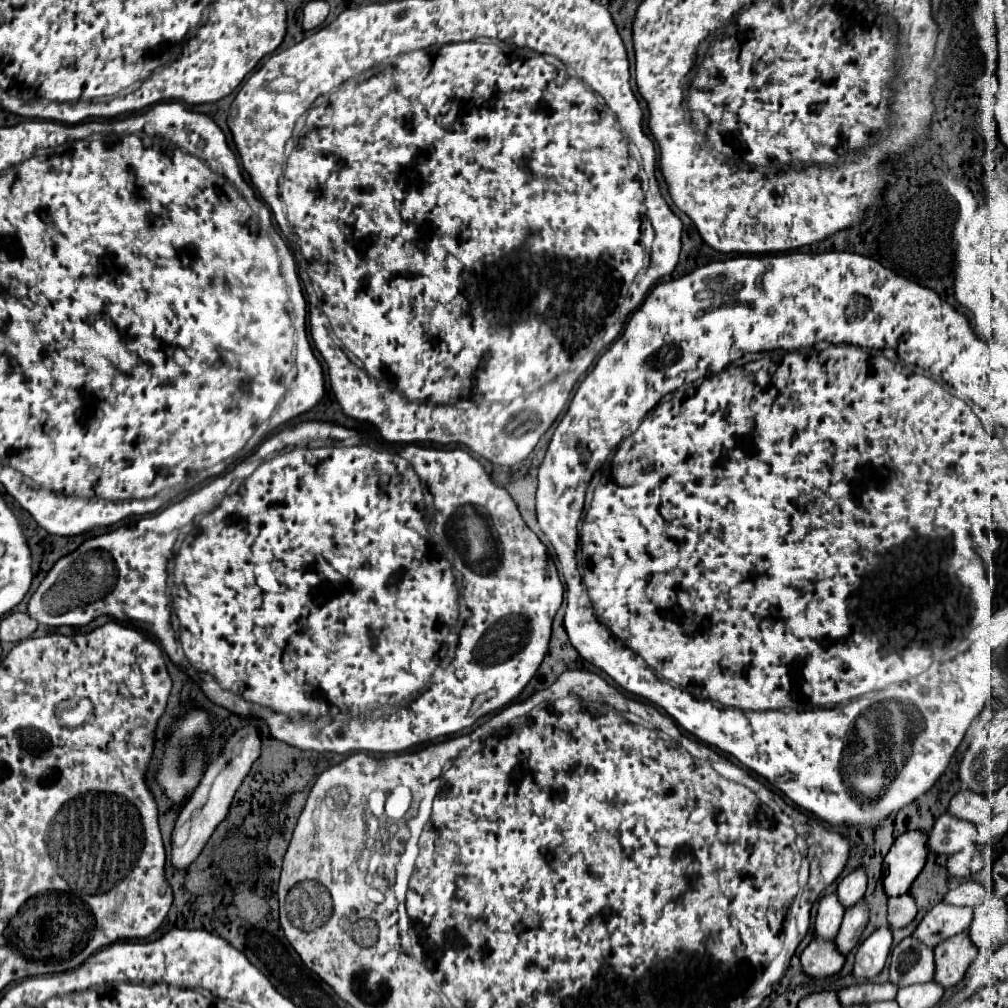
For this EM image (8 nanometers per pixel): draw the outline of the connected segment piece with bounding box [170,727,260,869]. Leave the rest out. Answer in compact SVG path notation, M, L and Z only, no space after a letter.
M242 727L232 737L228 737L222 753L208 765L198 789L186 803L186 807L180 811L174 831L172 831L172 855L170 863L174 869L186 869L202 851L218 823L226 817L230 801L234 797L234 791L240 787L242 779L248 775L252 763L260 755L260 737L254 727Z

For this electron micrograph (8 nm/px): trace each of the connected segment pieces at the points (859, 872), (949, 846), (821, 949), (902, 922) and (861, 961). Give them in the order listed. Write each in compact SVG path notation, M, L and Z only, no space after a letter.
M856 869L856 871L852 871L850 875L846 875L842 881L840 881L840 885L838 885L838 889L836 889L836 895L838 895L838 901L840 901L840 905L844 907L844 909L850 909L850 907L854 907L858 901L862 901L862 897L864 897L864 891L866 891L866 873L864 873L864 869Z
M948 813L940 815L928 833L928 849L938 855L952 855L964 849L966 845L974 843L976 837L976 827L968 821L960 821Z
M812 941L802 951L800 959L802 971L814 979L836 975L844 965L844 957L836 951L836 945L832 941Z
M912 895L888 899L888 925L890 929L902 929L916 917L916 901Z
M888 927L874 931L864 943L860 943L856 951L856 963L852 975L858 981L872 981L884 969L890 945L892 945L892 931Z

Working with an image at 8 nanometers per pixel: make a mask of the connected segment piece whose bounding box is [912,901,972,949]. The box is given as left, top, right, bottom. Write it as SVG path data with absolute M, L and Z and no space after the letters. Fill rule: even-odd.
M938 903L932 911L926 913L926 917L920 921L912 937L934 949L940 945L940 941L946 941L962 931L968 929L972 921L972 909L968 907L954 907L948 903Z

